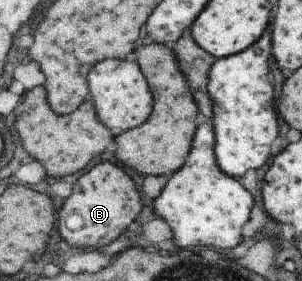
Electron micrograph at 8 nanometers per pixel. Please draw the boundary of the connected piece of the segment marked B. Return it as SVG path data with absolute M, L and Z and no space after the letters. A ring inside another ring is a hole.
M103 161L83 174L59 210L58 232L68 244L81 248L103 248L117 240L127 228L134 229L134 221L141 212L141 198L135 190L133 177L127 169L113 162Z

